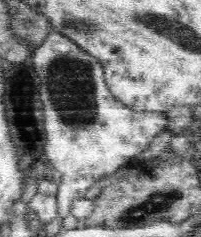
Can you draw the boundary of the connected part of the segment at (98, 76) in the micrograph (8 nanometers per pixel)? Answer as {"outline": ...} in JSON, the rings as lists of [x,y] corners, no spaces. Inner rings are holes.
{"outline":[[[54,28],[45,41],[35,49],[31,60],[35,63],[37,75],[41,77],[39,93],[41,93],[43,117],[45,117],[45,129],[47,129],[45,151],[53,167],[61,174],[56,200],[58,215],[64,220],[70,214],[72,203],[85,198],[85,193],[94,183],[103,176],[125,168],[130,160],[140,158],[141,153],[145,151],[153,138],[159,137],[160,133],[167,128],[167,116],[166,112],[135,111],[121,101],[117,101],[105,85],[107,77],[103,75],[99,61]]]}

